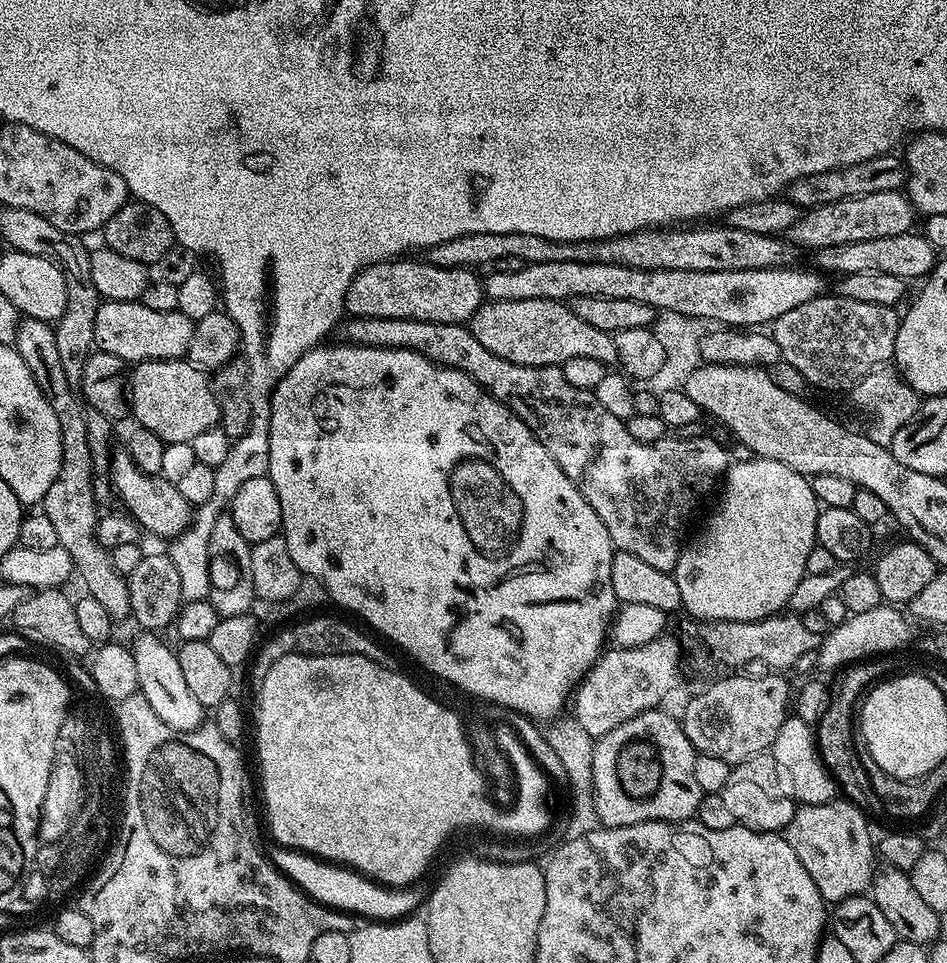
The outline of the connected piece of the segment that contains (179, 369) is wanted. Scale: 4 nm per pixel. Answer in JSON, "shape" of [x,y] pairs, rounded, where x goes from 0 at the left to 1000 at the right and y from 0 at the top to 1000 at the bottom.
{"shape":[[[197,372],[189,374],[155,374],[143,379],[133,395],[133,415],[137,421],[137,432],[144,435],[143,439],[149,444],[167,451],[167,455],[174,461],[196,459],[202,461],[209,451],[229,443],[232,438],[230,417],[226,417],[223,394],[216,383],[207,382]]]}

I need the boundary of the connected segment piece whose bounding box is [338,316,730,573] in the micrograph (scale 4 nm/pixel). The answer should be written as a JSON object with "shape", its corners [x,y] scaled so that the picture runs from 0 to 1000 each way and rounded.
{"shape":[[[367,330],[358,337],[357,345],[360,345],[362,352],[369,357],[394,357],[400,361],[432,361],[441,368],[446,368],[450,372],[454,372],[458,378],[466,379],[471,382],[483,382],[492,388],[496,388],[496,393],[501,393],[501,397],[505,397],[507,402],[514,405],[526,417],[530,417],[536,423],[547,434],[551,434],[551,438],[555,438],[555,442],[560,442],[560,447],[568,455],[568,459],[572,459],[572,463],[577,463],[577,467],[581,467],[581,476],[585,476],[585,480],[589,480],[589,484],[593,484],[593,488],[598,492],[598,496],[602,496],[602,501],[606,501],[606,505],[615,513],[615,517],[619,517],[619,521],[623,521],[623,525],[627,530],[627,534],[631,534],[631,538],[636,538],[636,546],[640,546],[640,550],[646,560],[647,570],[660,573],[661,575],[669,575],[673,579],[678,579],[678,584],[683,584],[685,588],[691,588],[700,594],[713,595],[714,585],[718,578],[720,562],[723,560],[722,547],[727,544],[727,539],[731,536],[731,531],[739,523],[739,518],[751,509],[757,506],[758,499],[768,491],[771,485],[771,477],[769,478],[769,469],[756,457],[751,457],[748,453],[731,453],[728,457],[709,457],[702,455],[693,458],[690,461],[679,461],[665,451],[662,447],[660,437],[648,434],[648,430],[644,430],[636,423],[636,417],[631,417],[628,406],[620,407],[610,401],[602,401],[602,397],[598,397],[598,388],[595,381],[582,378],[581,380],[551,380],[539,376],[534,372],[526,372],[526,368],[517,368],[517,363],[513,363],[513,359],[509,359],[509,355],[505,355],[505,351],[501,351],[497,340],[488,336],[464,336],[463,334],[441,334],[433,330]]]}

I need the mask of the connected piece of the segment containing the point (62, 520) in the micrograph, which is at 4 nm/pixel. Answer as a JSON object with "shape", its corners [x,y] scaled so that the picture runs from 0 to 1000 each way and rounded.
{"shape":[[[22,331],[21,337],[17,341],[15,360],[23,372],[23,376],[27,376],[32,388],[36,388],[53,422],[57,422],[57,431],[61,433],[61,442],[65,447],[65,484],[53,509],[49,509],[44,530],[49,538],[53,538],[53,543],[56,544],[57,551],[61,555],[61,563],[73,573],[80,589],[79,597],[82,602],[84,598],[86,604],[89,605],[88,614],[92,618],[103,621],[105,627],[116,637],[119,646],[127,646],[134,640],[136,643],[141,636],[140,612],[136,603],[120,588],[117,572],[108,568],[101,558],[103,520],[97,504],[99,491],[95,476],[95,459],[91,459],[91,438],[89,437],[91,428],[77,400],[72,398],[70,384],[65,384],[58,340],[49,332]]]}

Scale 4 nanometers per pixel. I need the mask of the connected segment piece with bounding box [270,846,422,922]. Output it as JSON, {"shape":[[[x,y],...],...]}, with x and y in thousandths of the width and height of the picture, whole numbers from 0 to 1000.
{"shape":[[[291,879],[288,882],[288,885],[285,885],[287,896],[331,935],[347,943],[377,952],[384,951],[380,953],[395,957],[414,957],[434,950],[436,948],[434,946],[442,937],[445,940],[446,930],[444,935],[444,928],[439,922],[415,922],[403,919],[375,902],[367,902],[350,894],[341,894],[337,890],[313,882],[299,879]]]}

